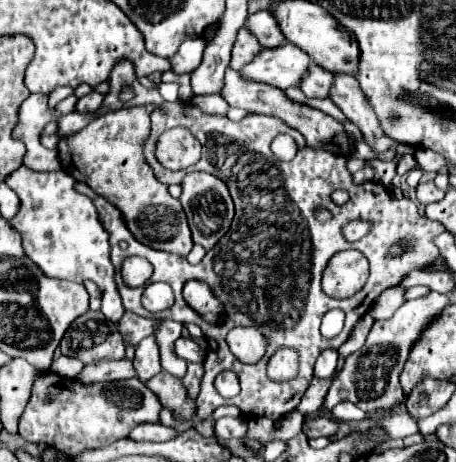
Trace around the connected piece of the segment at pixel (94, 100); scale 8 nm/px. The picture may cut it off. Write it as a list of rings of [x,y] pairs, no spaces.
[[[93,91],[93,93],[89,93],[89,95],[85,95],[85,97],[81,97],[77,101],[75,111],[79,111],[79,113],[93,113],[93,111],[97,111],[101,107],[101,101],[103,101],[103,95]]]

